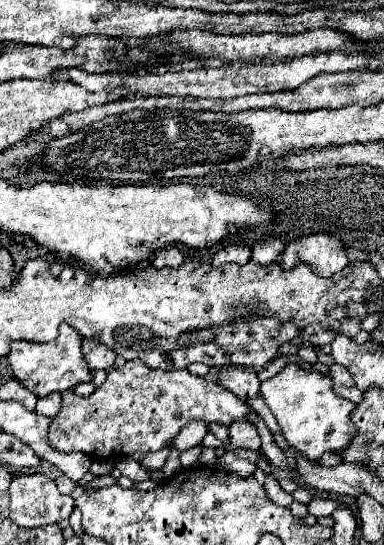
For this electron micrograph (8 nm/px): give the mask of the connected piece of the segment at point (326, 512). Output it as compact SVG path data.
M312 499L308 503L308 513L314 515L316 519L318 517L330 517L334 511L336 511L338 503L336 501L324 501L324 499Z

